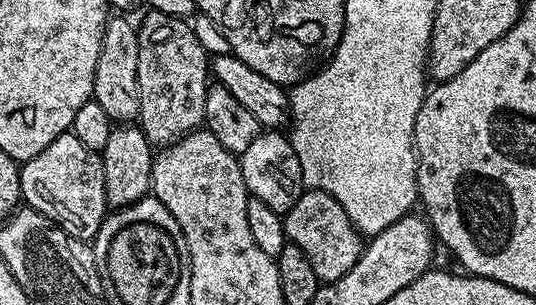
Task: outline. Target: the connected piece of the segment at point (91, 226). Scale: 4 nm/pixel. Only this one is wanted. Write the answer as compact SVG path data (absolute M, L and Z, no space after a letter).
M67 130L59 137L55 137L55 141L51 141L51 145L43 149L43 153L35 153L35 157L24 160L20 164L20 169L21 197L24 206L43 213L43 217L50 219L54 227L63 228L71 237L93 240L107 214L103 165L98 152L87 149L87 145L83 145L83 141L79 141L79 137L75 137L72 130Z

